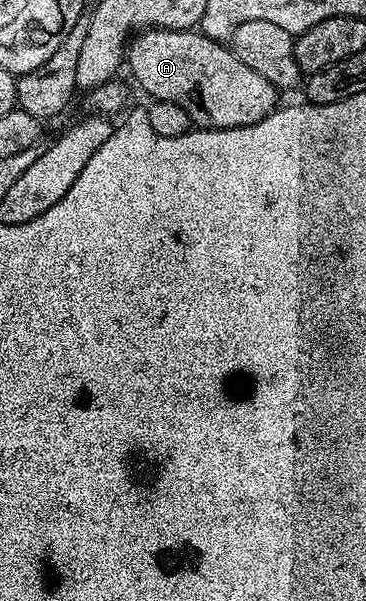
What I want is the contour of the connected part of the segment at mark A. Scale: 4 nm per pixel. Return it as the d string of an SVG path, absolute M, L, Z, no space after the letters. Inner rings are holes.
M145 28L133 35L126 45L126 68L132 71L142 91L152 100L174 102L182 106L197 129L241 128L262 122L278 106L278 89L258 70L239 60L227 43L212 40L199 30L170 30L169 28Z

